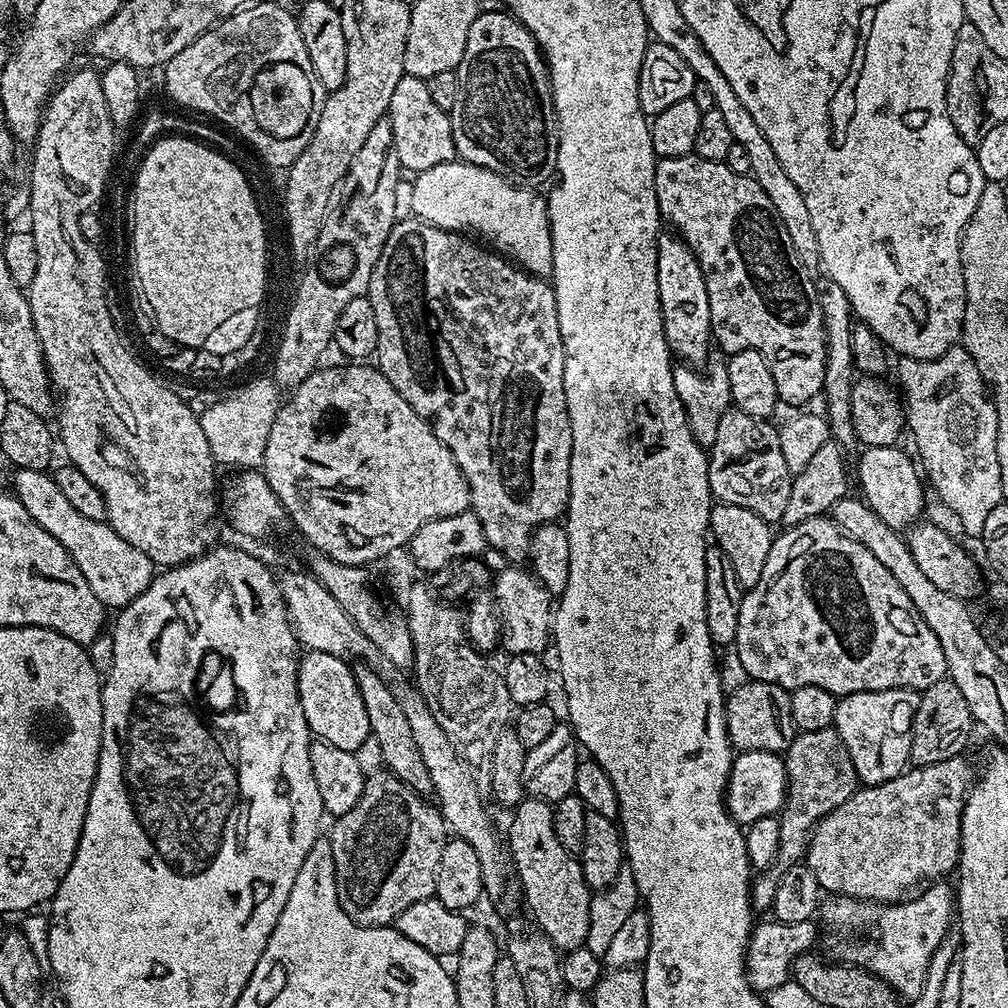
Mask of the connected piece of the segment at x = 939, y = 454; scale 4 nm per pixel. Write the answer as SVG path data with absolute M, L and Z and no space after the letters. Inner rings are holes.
M955 344L938 359L918 360L901 357L898 361L899 387L905 401L906 426L916 446L921 469L936 490L943 504L960 520L963 530L978 538L986 517L1002 502L1002 484L998 454L995 449L998 434L997 408L987 390L987 384L963 345Z

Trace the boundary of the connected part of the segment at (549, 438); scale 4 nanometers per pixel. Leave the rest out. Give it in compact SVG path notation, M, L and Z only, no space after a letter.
M413 218L411 220L396 221L396 224L390 230L390 234L386 238L386 242L382 246L382 254L374 266L374 274L370 278L366 293L370 306L374 306L374 318L378 322L378 346L376 347L374 364L375 367L380 369L380 373L390 382L390 386L394 386L394 390L398 390L398 394L402 394L402 398L406 398L406 402L410 402L410 406L413 410L415 410L423 420L428 421L428 425L434 430L438 442L442 442L442 446L446 446L446 450L450 450L454 462L458 462L458 466L462 470L462 474L466 478L468 489L470 490L470 510L476 515L478 522L482 522L485 545L487 545L489 549L493 548L494 551L501 552L501 554L508 559L505 561L524 562L528 560L528 547L530 546L532 532L543 524L551 524L559 521L568 511L568 499L570 498L572 427L570 426L570 418L568 417L566 390L564 389L564 343L562 342L562 330L558 326L558 302L556 301L556 295L554 294L551 283L549 283L547 279L534 276L531 272L524 271L523 268L513 264L511 260L501 256L499 252L489 250L483 243L477 242L475 239L472 239L473 241L467 240L466 237L467 235L459 232L447 232L444 228L427 224L424 220Z

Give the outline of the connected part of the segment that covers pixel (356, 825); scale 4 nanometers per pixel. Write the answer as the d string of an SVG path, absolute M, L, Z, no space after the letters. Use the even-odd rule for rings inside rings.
M387 770L367 777L361 797L346 814L335 817L330 833L332 857L338 886L338 902L354 922L367 928L389 927L414 902L431 900L436 894L436 871L442 850L450 839L444 816L435 803L427 804L425 797L406 786Z

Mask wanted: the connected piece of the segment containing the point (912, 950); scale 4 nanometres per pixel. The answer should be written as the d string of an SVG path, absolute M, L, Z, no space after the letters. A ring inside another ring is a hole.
M932 882L911 898L905 898L898 904L877 904L875 900L855 900L849 896L833 895L821 903L818 920L822 928L824 923L825 930L829 932L830 943L837 944L840 948L848 948L849 954L852 955L849 956L851 963L873 972L893 988L897 997L911 1002L922 994L930 958L934 958L934 950L938 950L938 946L949 935L948 927L951 924L953 927L954 892L949 885L947 888L944 882Z

